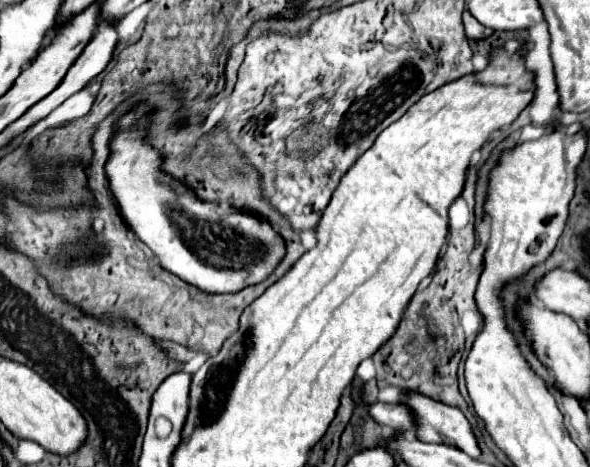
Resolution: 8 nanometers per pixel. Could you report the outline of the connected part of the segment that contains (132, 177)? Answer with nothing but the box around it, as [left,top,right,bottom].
[106,106,284,294]

